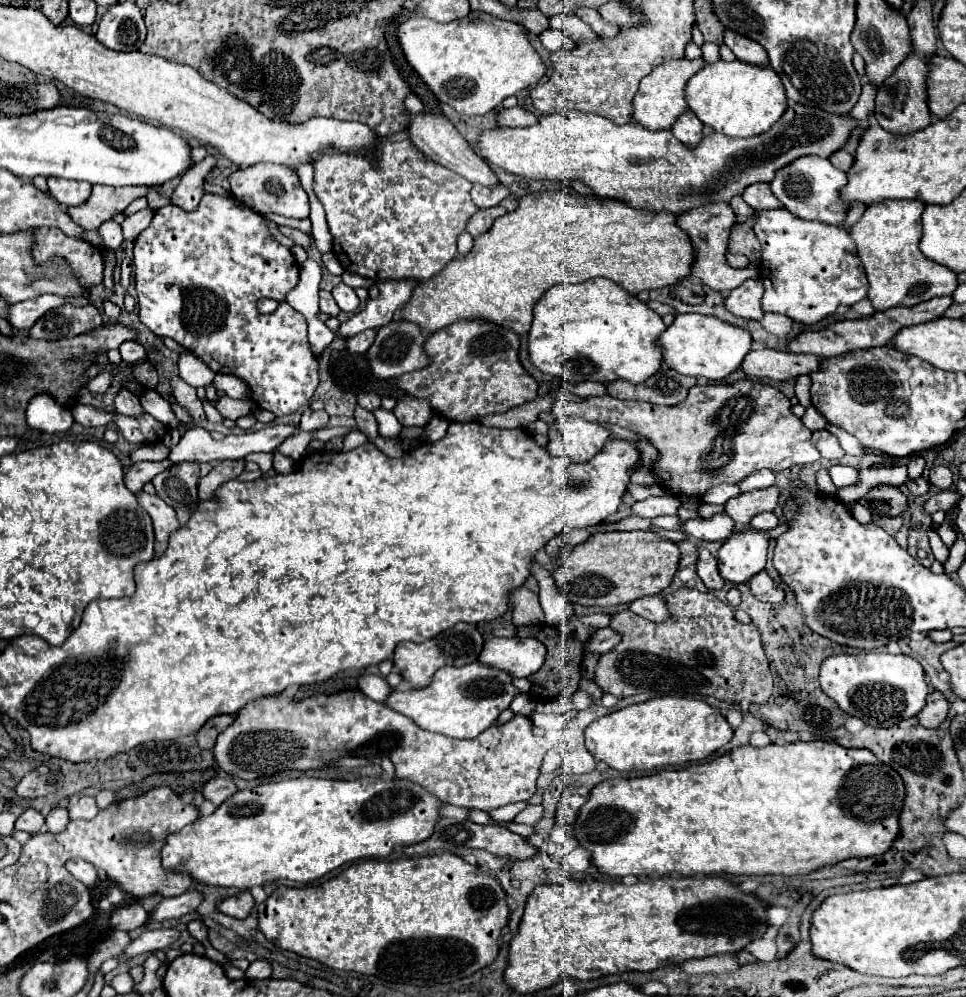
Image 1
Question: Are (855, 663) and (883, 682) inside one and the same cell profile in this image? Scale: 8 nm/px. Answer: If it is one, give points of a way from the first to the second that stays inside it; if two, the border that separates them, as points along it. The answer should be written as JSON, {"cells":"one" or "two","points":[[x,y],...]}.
{"cells":"one","points":[[855,674],[869,675]]}

